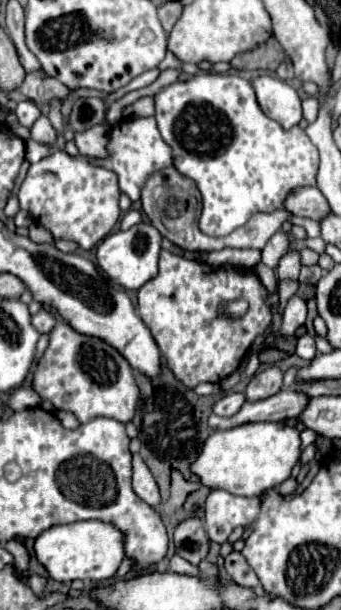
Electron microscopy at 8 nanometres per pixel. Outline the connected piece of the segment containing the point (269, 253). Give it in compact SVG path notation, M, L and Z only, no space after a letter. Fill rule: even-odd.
M277 231L269 243L263 247L263 263L271 269L277 267L277 261L287 253L287 245L289 245L289 237L283 231Z

